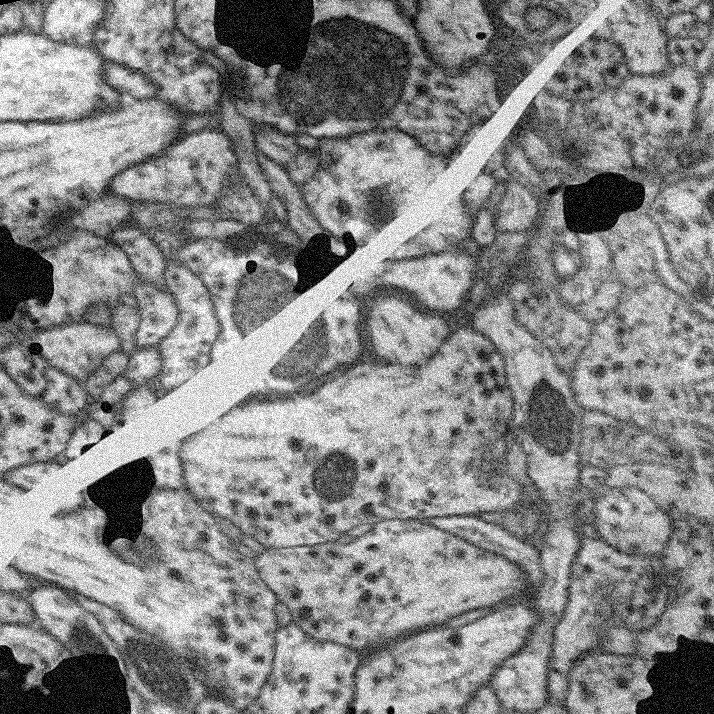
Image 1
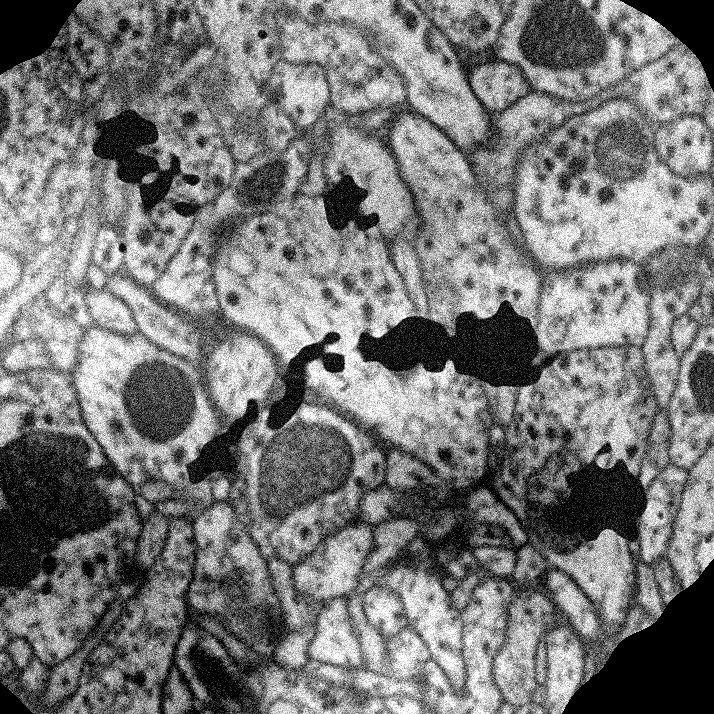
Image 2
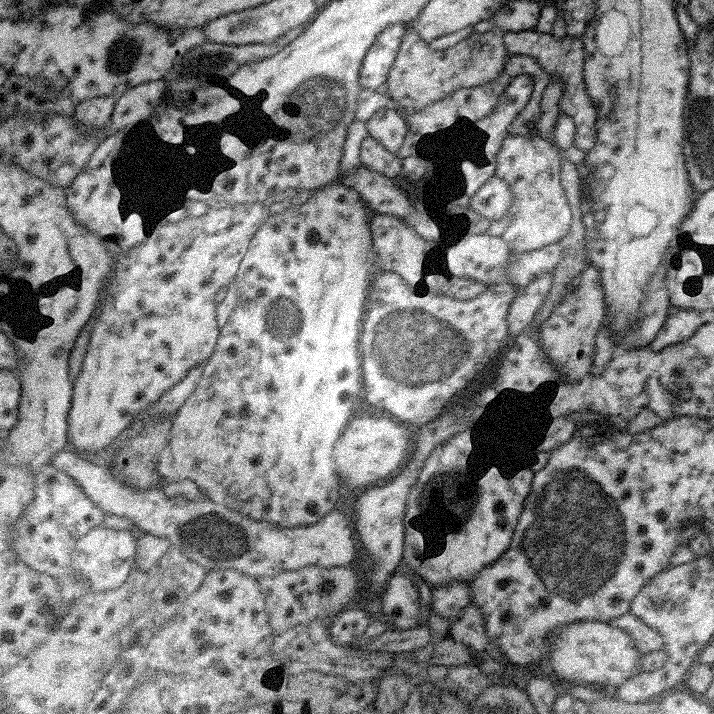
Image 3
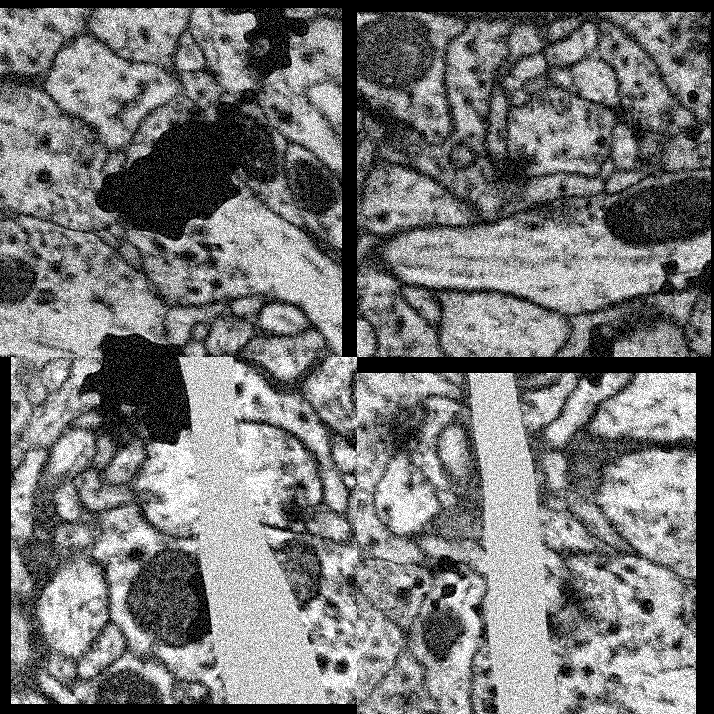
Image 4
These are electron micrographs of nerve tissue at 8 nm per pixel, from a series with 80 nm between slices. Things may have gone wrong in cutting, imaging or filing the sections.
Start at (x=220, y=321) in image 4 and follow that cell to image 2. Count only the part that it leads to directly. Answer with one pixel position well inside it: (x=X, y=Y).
(x=502, y=564)

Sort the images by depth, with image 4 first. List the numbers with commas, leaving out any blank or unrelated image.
4, 1, 3, 2

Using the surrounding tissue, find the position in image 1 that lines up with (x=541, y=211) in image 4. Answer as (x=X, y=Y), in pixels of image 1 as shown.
(x=66, y=207)

